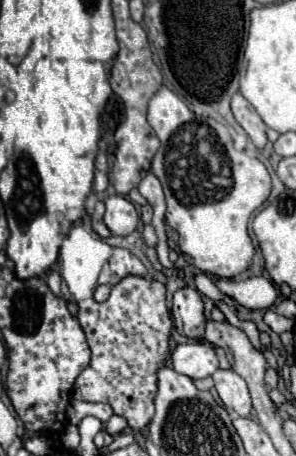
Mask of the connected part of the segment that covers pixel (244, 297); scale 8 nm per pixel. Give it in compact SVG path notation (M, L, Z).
M263 276L245 280L215 280L215 286L249 310L267 310L277 300L277 288Z

